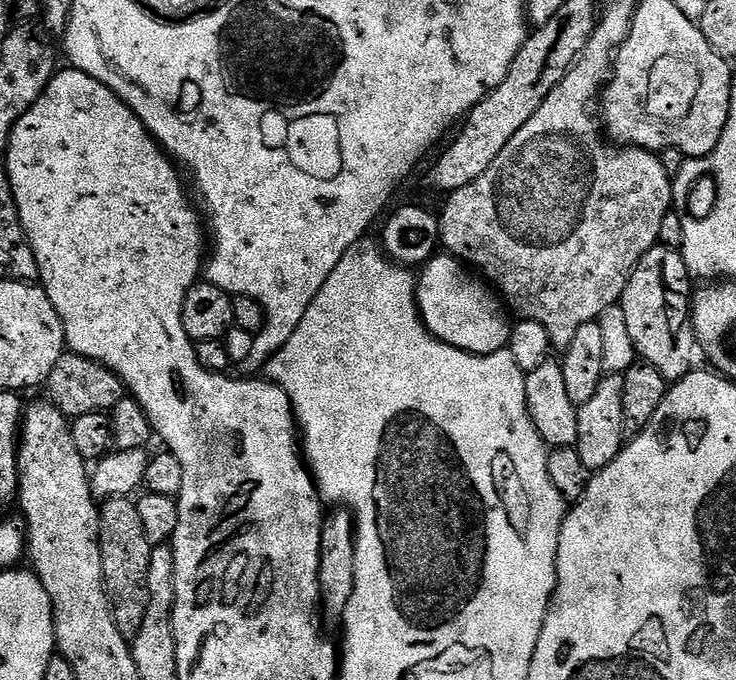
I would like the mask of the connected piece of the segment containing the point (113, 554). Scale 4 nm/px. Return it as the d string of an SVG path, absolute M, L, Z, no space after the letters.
M108 498L100 508L100 549L102 550L102 574L104 588L112 602L112 616L116 620L118 630L125 640L131 642L142 630L142 618L146 618L148 605L148 575L150 574L150 554L153 545L146 538L146 530L142 530L142 517L138 515L135 503L128 498Z

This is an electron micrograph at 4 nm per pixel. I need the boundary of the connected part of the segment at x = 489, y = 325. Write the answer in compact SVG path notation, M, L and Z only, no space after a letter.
M437 254L419 269L416 281L416 307L420 310L420 319L423 320L426 330L435 340L463 352L473 352L475 356L489 356L505 351L508 339L512 337L514 324L513 321L508 321L509 313L501 297L487 283L482 282L481 277L469 265L451 254Z

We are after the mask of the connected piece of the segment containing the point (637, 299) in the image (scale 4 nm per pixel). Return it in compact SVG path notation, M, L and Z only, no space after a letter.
M663 246L651 248L646 254L642 254L638 266L630 274L630 282L626 282L626 290L621 294L619 302L622 314L626 317L626 331L629 332L630 338L634 342L637 357L643 363L654 366L654 370L658 370L658 374L662 374L662 378L669 382L680 380L693 371L692 355L697 355L698 352L696 336L692 332L689 297L687 295L684 297L683 286L676 284L671 270L668 269L668 264L679 265L681 260L681 253L677 249Z

